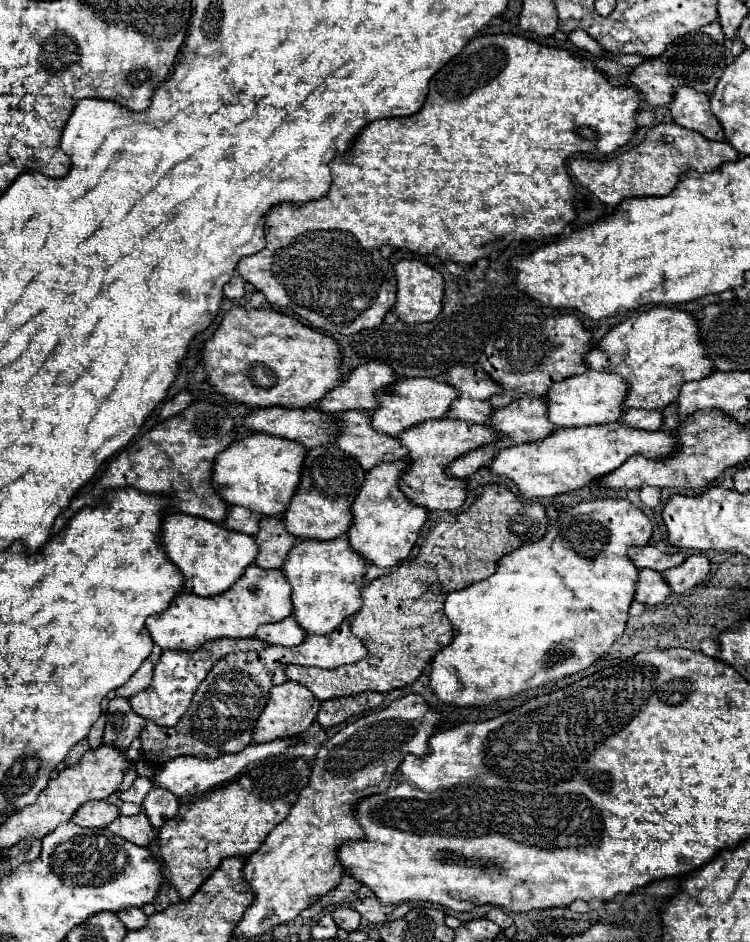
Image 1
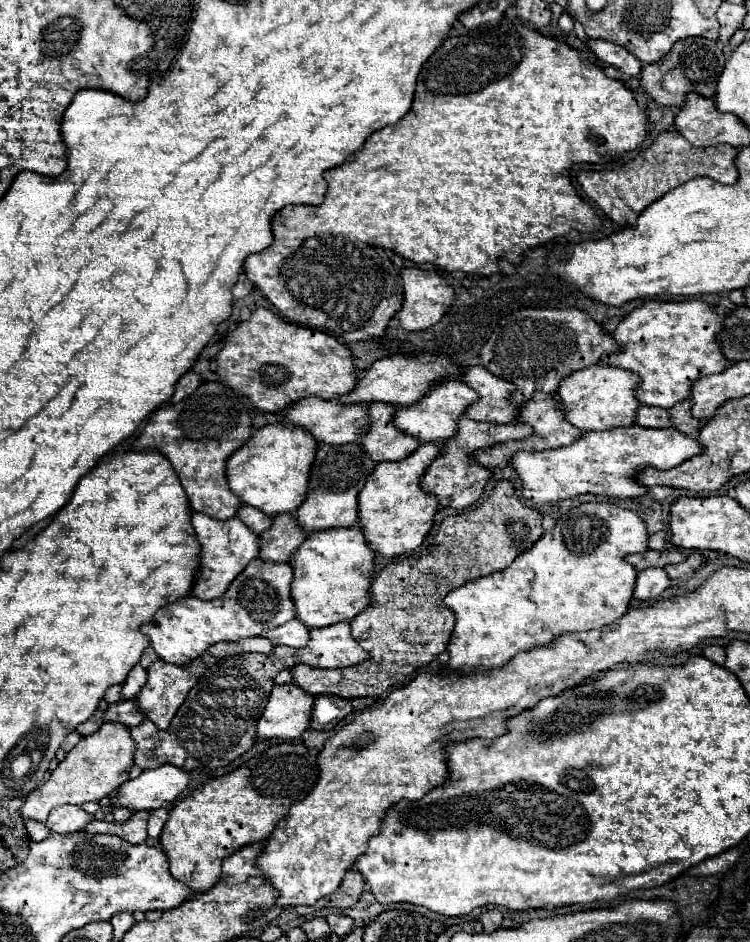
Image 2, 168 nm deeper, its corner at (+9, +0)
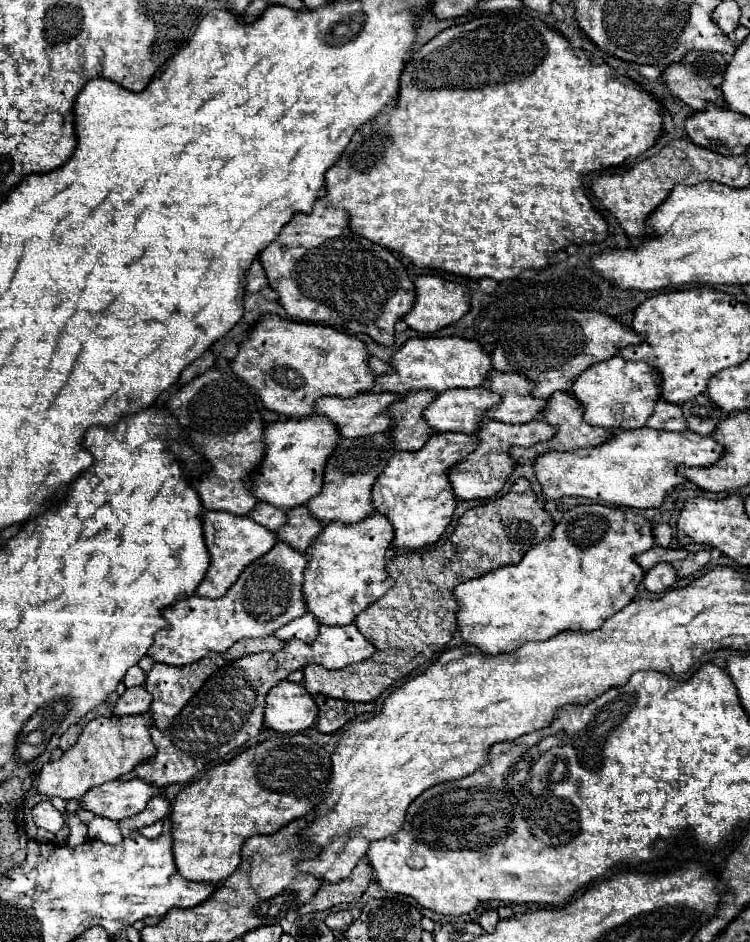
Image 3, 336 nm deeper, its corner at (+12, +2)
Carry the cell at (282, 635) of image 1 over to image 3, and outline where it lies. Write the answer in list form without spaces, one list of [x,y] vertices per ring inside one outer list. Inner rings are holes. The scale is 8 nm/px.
[[[307,612],[307,614],[303,614],[301,618],[295,618],[295,620],[291,620],[289,624],[277,628],[277,630],[273,632],[273,636],[279,638],[279,640],[283,640],[283,642],[293,640],[293,638],[303,640],[303,642],[313,642],[313,640],[317,638],[317,626],[319,626],[319,624],[317,624],[317,620],[313,618],[313,614]]]

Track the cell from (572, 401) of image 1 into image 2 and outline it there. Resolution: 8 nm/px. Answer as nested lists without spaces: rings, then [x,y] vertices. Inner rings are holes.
[[[594,364],[580,372],[574,372],[568,376],[560,388],[558,394],[566,406],[566,420],[584,430],[612,430],[622,426],[634,426],[636,424],[636,410],[640,408],[640,402],[636,400],[634,392],[640,384],[640,378],[634,372],[606,366],[606,364]]]

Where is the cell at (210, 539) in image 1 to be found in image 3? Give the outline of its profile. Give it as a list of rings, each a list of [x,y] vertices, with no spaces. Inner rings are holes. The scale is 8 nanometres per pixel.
[[[205,512],[203,514],[203,534],[205,534],[205,544],[211,554],[211,566],[203,578],[203,582],[197,588],[199,596],[205,598],[221,598],[231,584],[239,578],[243,568],[257,560],[259,556],[267,554],[277,538],[273,538],[273,532],[259,526],[253,522],[249,516],[235,516],[229,512]]]

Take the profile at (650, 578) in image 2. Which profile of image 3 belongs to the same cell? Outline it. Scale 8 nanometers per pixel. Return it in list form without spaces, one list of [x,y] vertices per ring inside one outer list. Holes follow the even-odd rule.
[[[657,564],[649,572],[645,572],[643,586],[649,592],[665,592],[677,582],[677,574],[671,564]]]

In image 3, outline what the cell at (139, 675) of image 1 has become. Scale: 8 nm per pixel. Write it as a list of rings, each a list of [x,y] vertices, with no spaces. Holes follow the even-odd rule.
[[[133,666],[133,668],[129,668],[129,670],[127,670],[127,674],[125,674],[125,678],[123,678],[123,684],[125,684],[127,688],[143,686],[145,678],[147,678],[147,674],[145,674],[139,666]]]

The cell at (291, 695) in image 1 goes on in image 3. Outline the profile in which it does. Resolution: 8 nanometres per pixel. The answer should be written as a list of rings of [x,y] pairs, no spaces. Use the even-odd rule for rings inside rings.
[[[283,680],[269,690],[263,722],[267,728],[281,734],[301,732],[311,728],[315,718],[317,704],[313,696],[303,688],[303,684]]]

